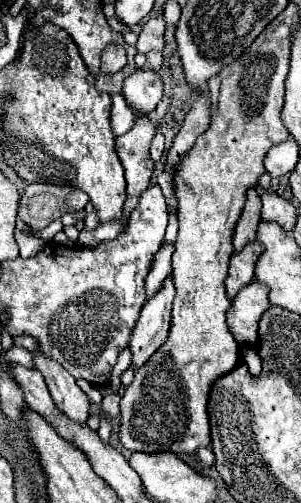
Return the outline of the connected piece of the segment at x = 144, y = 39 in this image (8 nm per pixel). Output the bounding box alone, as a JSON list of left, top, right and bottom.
[136,18,164,54]

